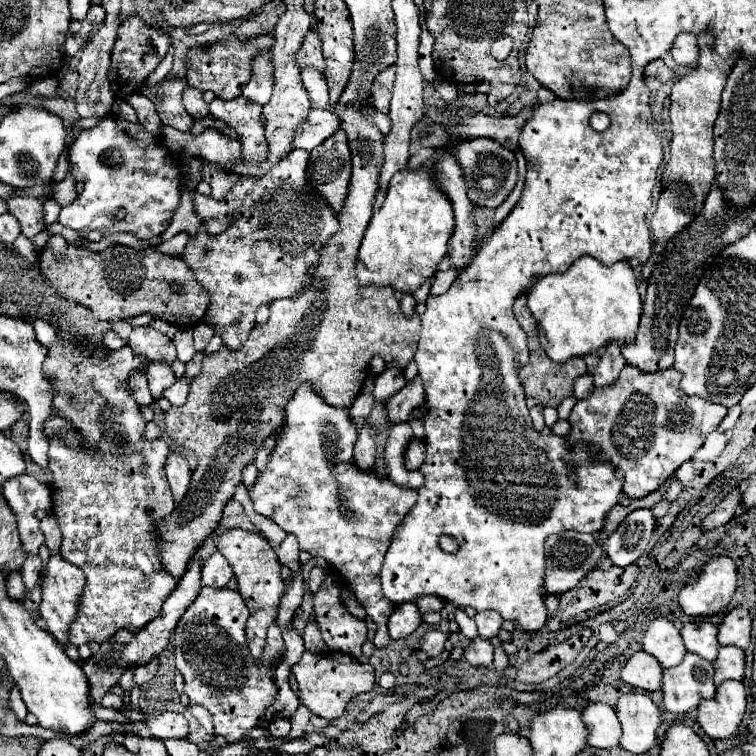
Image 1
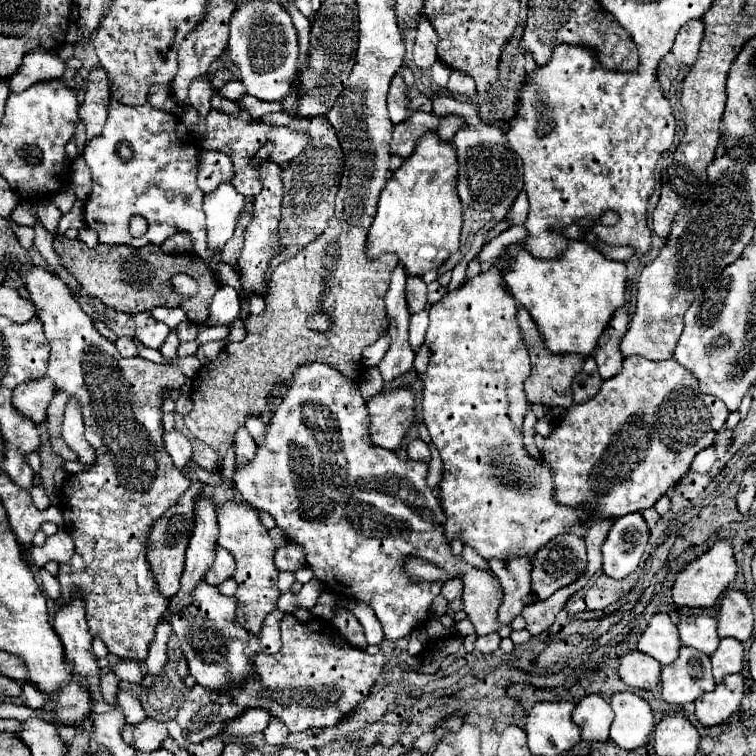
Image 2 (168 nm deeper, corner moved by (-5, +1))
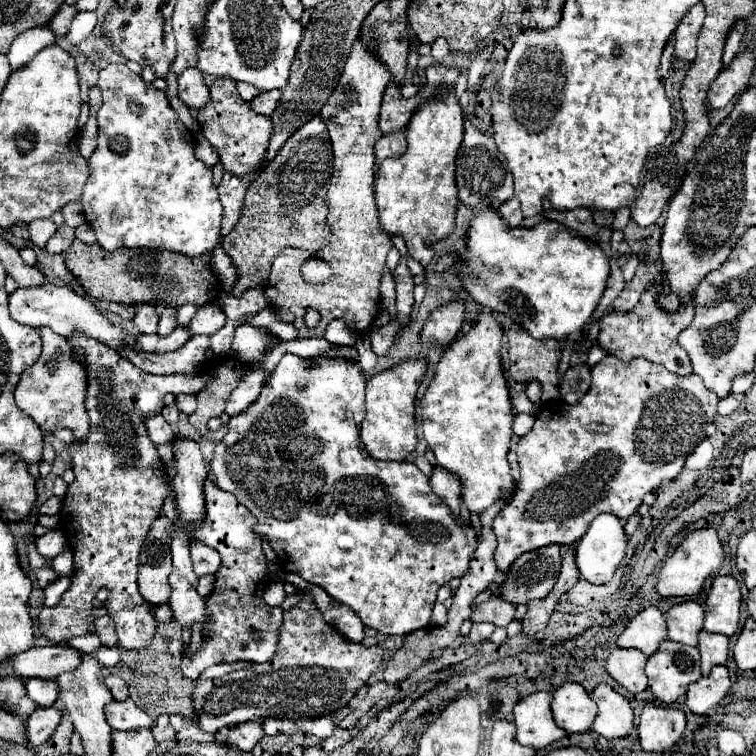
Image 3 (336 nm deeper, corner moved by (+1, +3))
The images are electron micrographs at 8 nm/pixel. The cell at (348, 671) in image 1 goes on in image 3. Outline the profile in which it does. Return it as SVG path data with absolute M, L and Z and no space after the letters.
M305 595L299 605L283 613L281 629L279 629L279 641L275 655L265 663L249 663L249 661L237 661L237 663L219 663L209 669L205 669L199 679L195 681L193 693L191 693L191 705L195 711L195 725L205 733L215 733L223 727L235 727L245 721L263 721L267 717L277 719L317 719L331 715L339 709L343 709L351 697L367 683L367 679L381 667L383 663L383 649L363 647L361 643L353 643L337 633L335 627L323 621L317 605L313 603L313 595Z

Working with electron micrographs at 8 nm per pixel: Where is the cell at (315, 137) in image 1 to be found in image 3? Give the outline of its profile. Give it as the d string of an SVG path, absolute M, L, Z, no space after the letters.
M221 77L209 87L211 99L199 109L199 127L205 139L217 149L225 171L233 175L259 175L267 167L267 147L273 133L273 123L265 115L257 115L235 89L235 81Z

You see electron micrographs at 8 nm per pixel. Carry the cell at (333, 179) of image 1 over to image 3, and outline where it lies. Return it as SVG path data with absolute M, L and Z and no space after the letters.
M315 115L311 121L307 121L301 129L297 129L287 139L287 143L275 155L275 159L267 165L265 173L261 173L249 185L241 219L223 237L223 249L237 269L237 279L233 283L233 295L243 295L243 291L255 289L255 287L265 287L265 279L269 277L271 263L285 247L301 247L307 251L315 251L317 247L325 245L329 237L329 231L325 227L325 217L327 217L327 185L329 185L331 169L333 169L333 151L329 147L327 127L323 119Z

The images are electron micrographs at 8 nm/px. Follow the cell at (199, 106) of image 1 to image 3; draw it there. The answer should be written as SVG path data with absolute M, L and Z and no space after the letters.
M189 67L179 75L179 99L187 107L195 107L195 109L209 103L209 89L199 69Z

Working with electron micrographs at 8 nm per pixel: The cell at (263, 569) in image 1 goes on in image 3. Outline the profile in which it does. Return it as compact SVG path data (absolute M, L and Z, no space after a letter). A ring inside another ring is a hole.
M211 481L205 483L205 505L207 517L195 529L195 537L209 547L217 549L221 555L221 567L215 573L215 589L207 597L207 613L211 617L209 625L209 639L201 643L201 649L191 657L181 661L181 671L189 679L197 679L197 675L215 665L215 663L232 663L237 661L253 661L263 663L273 655L277 645L277 631L283 619L281 607L271 607L263 601L263 591L269 581L267 559L261 549L261 539L253 531L257 519L255 515L241 505L231 493L221 491ZM251 631L261 631L263 637L255 641Z

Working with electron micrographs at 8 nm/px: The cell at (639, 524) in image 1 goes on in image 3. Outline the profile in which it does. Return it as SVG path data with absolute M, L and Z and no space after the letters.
M603 513L597 519L593 519L589 531L577 543L577 567L579 567L579 573L589 583L595 583L595 585L609 583L613 579L619 563L623 561L625 553L627 553L627 533L623 529L623 521L617 519L611 513Z

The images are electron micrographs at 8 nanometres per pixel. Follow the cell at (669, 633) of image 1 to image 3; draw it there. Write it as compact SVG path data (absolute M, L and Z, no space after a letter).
M647 607L639 615L635 615L625 631L619 635L617 645L619 647L633 647L651 657L657 649L659 643L667 639L667 623L663 613L657 607Z

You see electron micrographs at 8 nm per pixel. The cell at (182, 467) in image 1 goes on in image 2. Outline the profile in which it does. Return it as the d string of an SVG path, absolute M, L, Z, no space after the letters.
M173 429L173 431L163 433L163 443L173 463L177 465L177 469L183 469L191 461L191 443L181 431Z

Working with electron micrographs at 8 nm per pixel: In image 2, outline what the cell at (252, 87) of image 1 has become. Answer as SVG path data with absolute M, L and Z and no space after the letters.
M247 1L233 11L229 25L227 59L239 67L247 93L263 101L281 101L299 71L299 37L285 7L277 1Z

